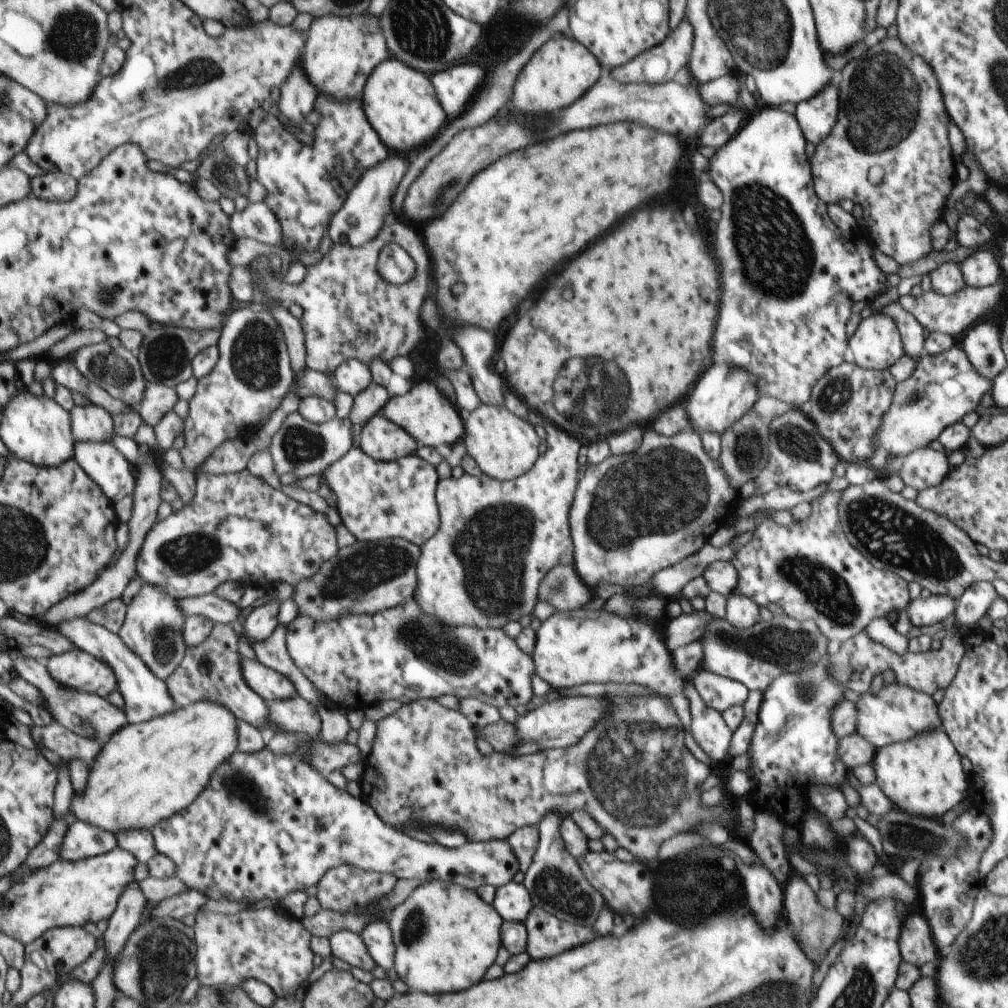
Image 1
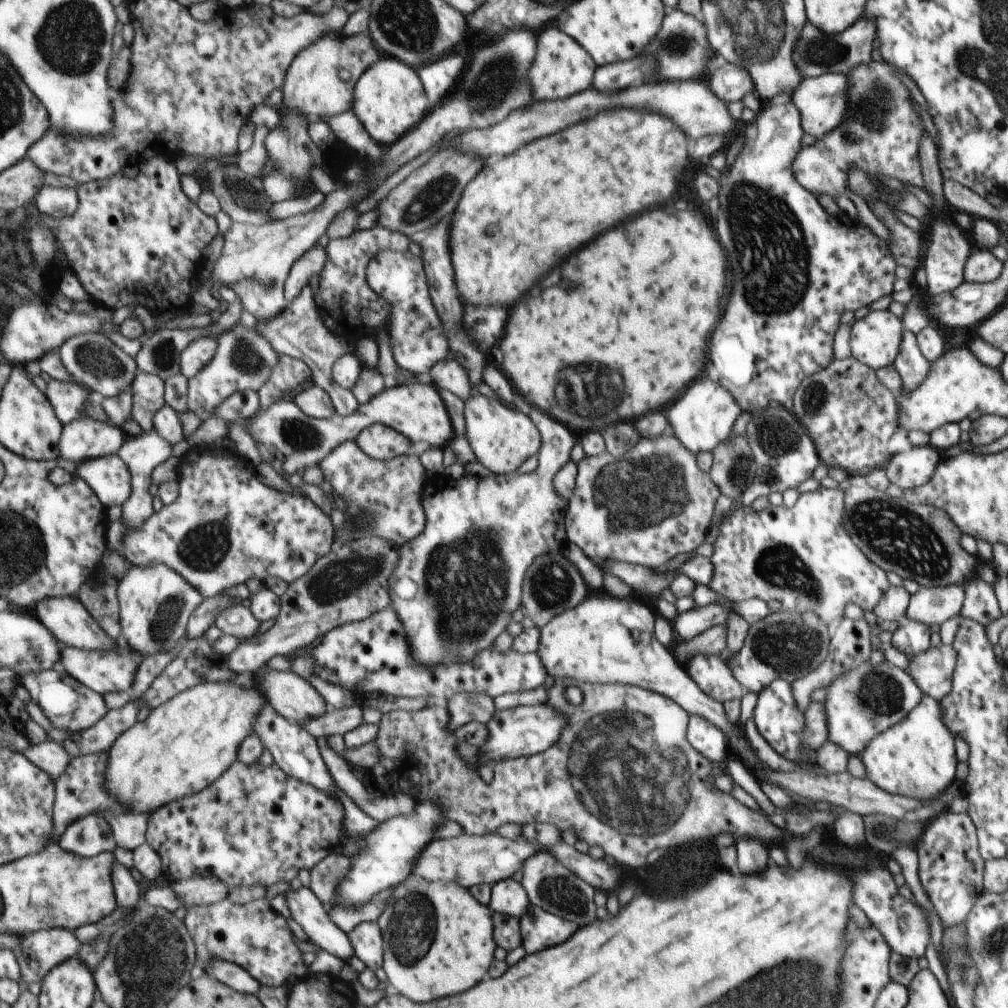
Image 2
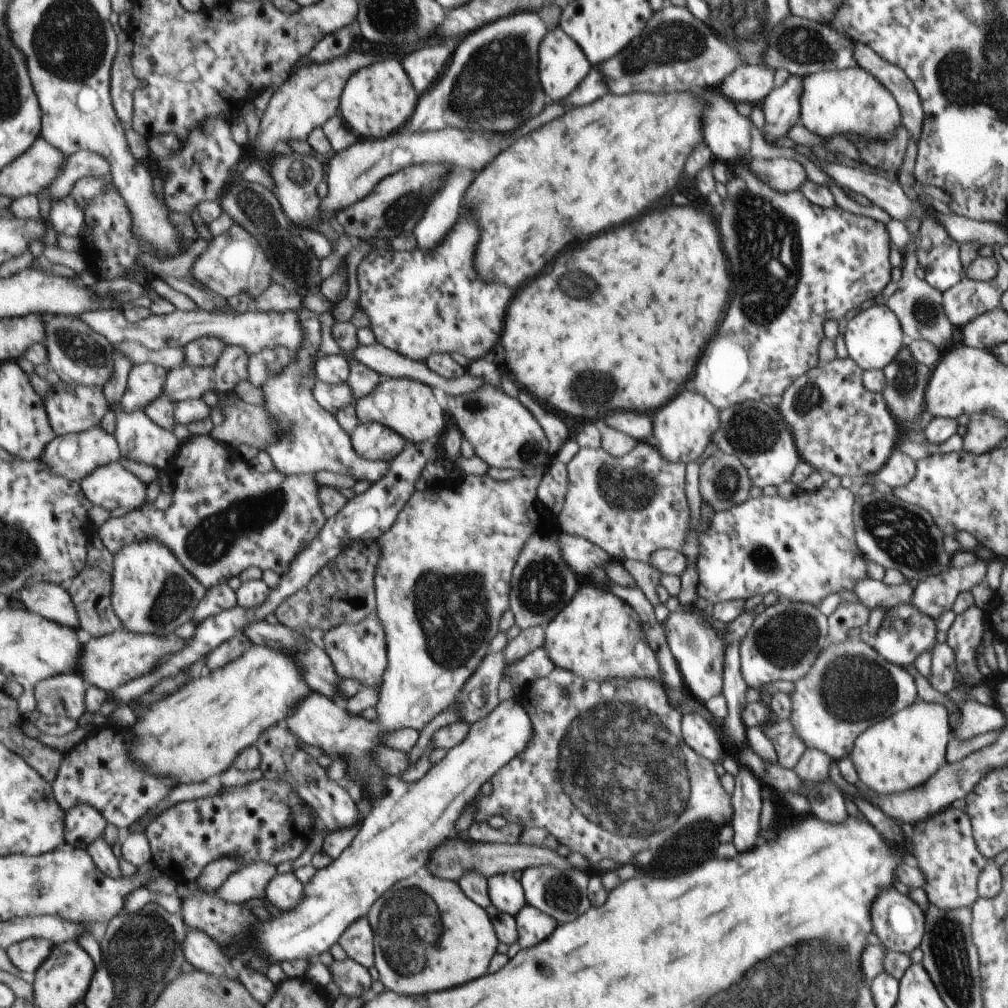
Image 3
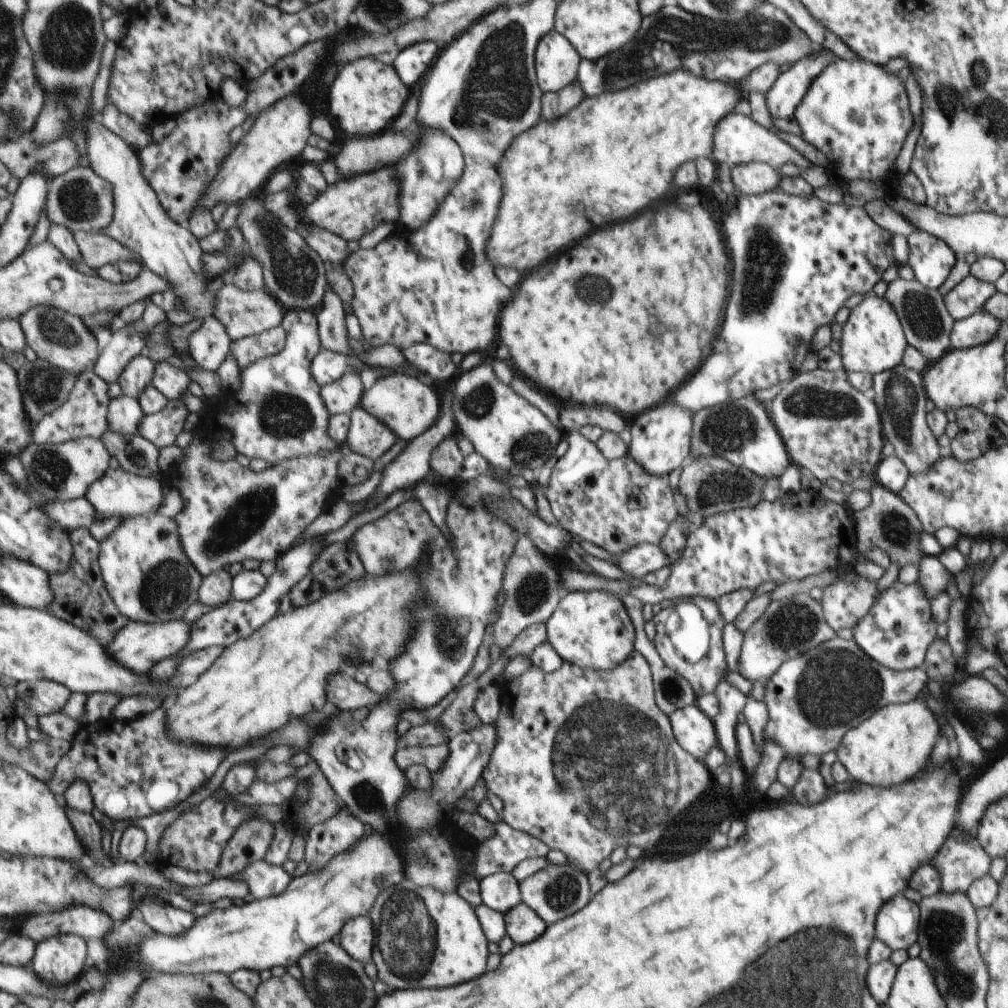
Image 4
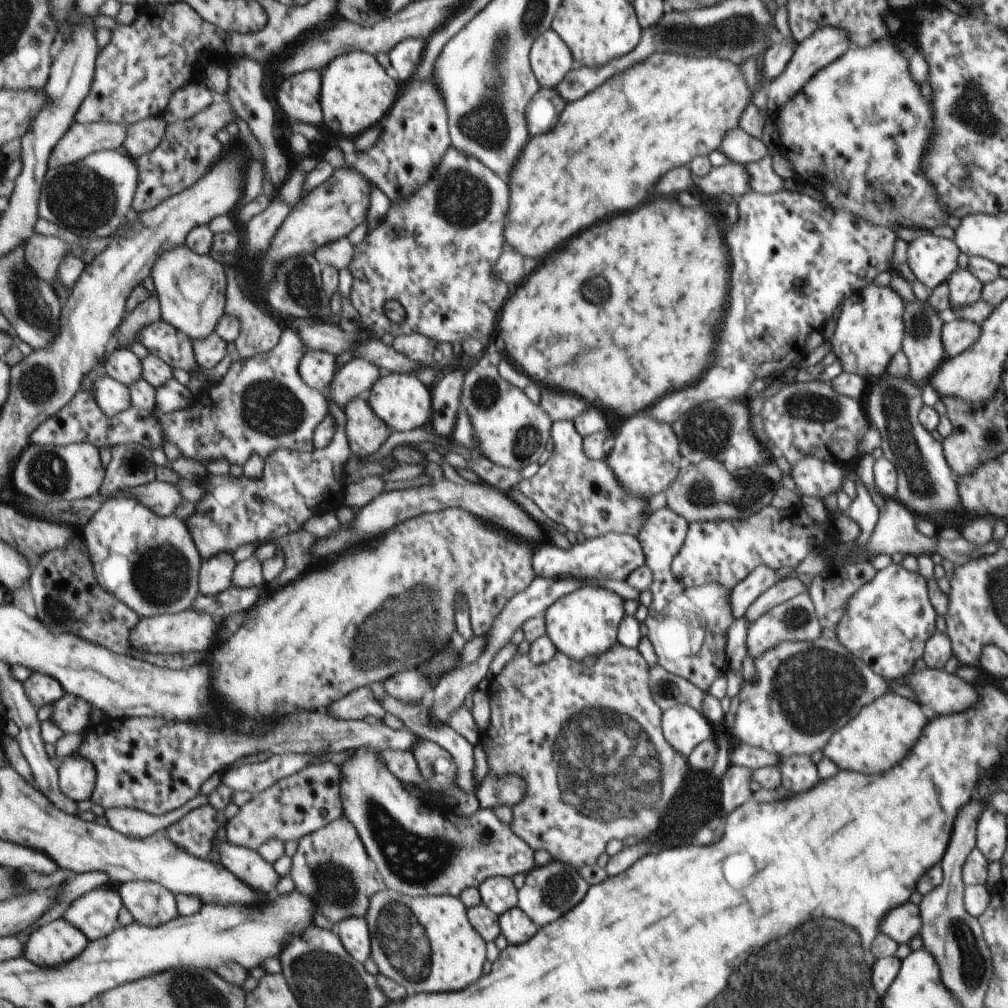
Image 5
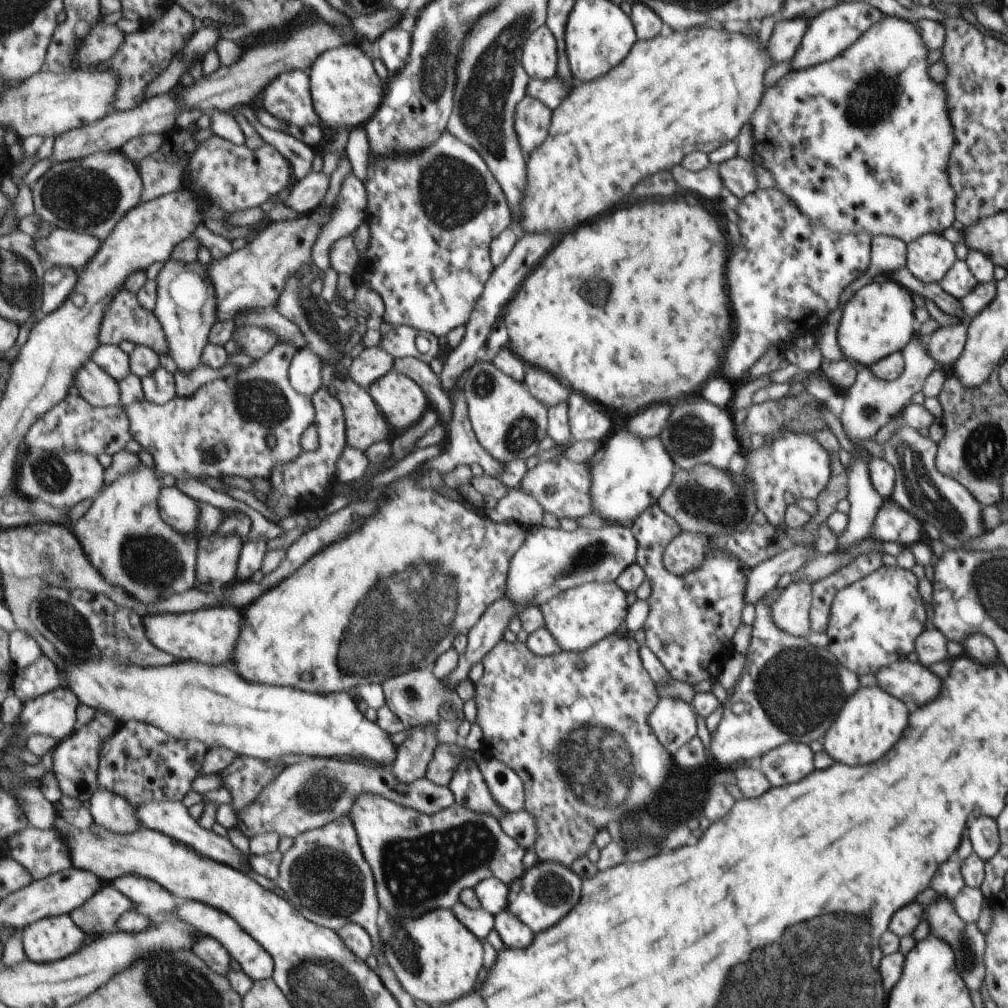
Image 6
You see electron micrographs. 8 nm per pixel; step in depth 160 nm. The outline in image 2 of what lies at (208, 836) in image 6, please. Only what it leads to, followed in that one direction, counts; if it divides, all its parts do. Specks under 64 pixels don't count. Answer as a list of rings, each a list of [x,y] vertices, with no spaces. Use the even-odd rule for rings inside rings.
[[[311,888],[284,895],[293,919],[318,947],[345,962],[356,956],[351,937],[328,916],[325,904]]]

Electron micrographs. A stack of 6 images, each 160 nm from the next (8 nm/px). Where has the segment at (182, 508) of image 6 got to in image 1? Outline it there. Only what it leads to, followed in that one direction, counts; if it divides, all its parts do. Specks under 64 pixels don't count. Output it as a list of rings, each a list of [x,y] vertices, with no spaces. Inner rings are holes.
[[[79,441],[74,459],[102,486],[113,503],[136,492],[135,468],[111,441]]]

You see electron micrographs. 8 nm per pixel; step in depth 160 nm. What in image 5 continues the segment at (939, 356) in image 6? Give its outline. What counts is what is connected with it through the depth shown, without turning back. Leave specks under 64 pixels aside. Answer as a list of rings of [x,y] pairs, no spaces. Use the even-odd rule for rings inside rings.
[[[954,319],[952,322],[941,326],[941,346],[945,358],[955,358],[963,353],[963,350],[974,345],[982,334],[982,328],[969,320]]]

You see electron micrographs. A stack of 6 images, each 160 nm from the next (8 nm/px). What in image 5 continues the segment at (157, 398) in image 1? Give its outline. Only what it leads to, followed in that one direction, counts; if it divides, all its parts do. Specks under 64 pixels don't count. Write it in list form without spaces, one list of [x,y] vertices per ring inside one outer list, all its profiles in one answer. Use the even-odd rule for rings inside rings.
[[[119,347],[111,351],[102,366],[108,376],[127,387],[143,377],[143,364],[139,356],[127,347]]]

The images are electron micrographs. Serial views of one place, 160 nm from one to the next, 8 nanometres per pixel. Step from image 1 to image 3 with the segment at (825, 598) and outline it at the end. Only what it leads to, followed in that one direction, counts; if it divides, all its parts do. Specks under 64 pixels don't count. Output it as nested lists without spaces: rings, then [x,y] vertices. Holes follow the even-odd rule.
[[[833,483],[831,485],[823,485],[811,492],[797,491],[789,500],[781,499],[777,495],[751,498],[741,504],[732,506],[724,511],[715,511],[711,518],[710,525],[705,535],[698,540],[698,553],[696,558],[696,572],[698,576],[697,594],[699,601],[704,605],[712,605],[725,601],[747,600],[759,594],[762,597],[767,592],[772,592],[785,601],[794,603],[809,603],[817,606],[827,595],[838,593],[839,590],[852,590],[857,581],[867,578],[866,560],[862,557],[858,548],[855,548],[855,558],[853,558],[853,525],[851,524],[851,504],[853,496],[849,489],[844,489]]]

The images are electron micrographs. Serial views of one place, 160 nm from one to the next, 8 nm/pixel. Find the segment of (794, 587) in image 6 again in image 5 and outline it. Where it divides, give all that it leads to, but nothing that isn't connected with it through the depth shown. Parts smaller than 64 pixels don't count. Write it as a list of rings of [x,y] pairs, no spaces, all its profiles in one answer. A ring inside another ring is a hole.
[[[807,592],[801,593],[779,603],[764,615],[757,618],[757,620],[749,623],[746,630],[746,654],[752,660],[755,660],[782,642],[814,641],[819,637],[821,629],[822,627],[818,621],[817,612],[814,610],[813,600]]]

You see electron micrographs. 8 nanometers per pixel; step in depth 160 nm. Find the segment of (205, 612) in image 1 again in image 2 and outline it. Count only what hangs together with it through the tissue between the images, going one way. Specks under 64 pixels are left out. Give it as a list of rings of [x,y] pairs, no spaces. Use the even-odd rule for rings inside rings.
[[[235,603],[225,607],[217,616],[215,626],[217,626],[223,634],[235,635],[238,639],[253,632],[257,632],[259,622],[252,613],[250,607],[241,603]]]

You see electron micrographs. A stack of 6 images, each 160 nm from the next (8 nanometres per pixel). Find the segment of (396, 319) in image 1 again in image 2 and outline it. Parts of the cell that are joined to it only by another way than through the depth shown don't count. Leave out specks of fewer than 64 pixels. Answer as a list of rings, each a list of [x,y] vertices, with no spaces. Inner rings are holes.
[[[379,224],[359,230],[344,239],[330,239],[326,246],[327,262],[319,274],[318,291],[314,296],[327,328],[333,334],[352,340],[355,345],[365,336],[375,338],[377,330],[382,329],[388,334],[392,304],[384,296],[377,294],[368,281],[368,266],[380,251],[379,238],[401,238],[403,246],[411,244],[411,240],[403,232],[392,231]]]

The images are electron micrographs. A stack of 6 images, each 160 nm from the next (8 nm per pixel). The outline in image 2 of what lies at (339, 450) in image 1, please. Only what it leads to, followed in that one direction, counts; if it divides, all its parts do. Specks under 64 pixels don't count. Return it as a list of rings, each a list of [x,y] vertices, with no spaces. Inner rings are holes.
[[[412,382],[384,390],[368,403],[362,404],[357,412],[349,416],[335,414],[328,419],[311,418],[305,414],[293,400],[283,400],[273,407],[259,410],[249,420],[249,434],[259,443],[271,448],[274,453],[283,453],[285,458],[282,469],[292,475],[320,465],[345,441],[355,441],[362,430],[377,423],[383,423],[401,434],[407,435],[412,442],[427,442],[430,447],[443,450],[455,438],[454,422],[448,408],[445,408],[442,394],[435,390],[435,385]]]

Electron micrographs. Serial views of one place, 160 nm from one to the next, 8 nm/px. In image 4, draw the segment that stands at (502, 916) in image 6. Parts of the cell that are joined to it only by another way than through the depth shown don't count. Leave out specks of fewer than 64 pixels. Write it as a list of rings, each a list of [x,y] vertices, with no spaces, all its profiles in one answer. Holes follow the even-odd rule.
[[[521,902],[505,913],[506,934],[515,945],[522,945],[541,937],[546,926],[531,907]]]

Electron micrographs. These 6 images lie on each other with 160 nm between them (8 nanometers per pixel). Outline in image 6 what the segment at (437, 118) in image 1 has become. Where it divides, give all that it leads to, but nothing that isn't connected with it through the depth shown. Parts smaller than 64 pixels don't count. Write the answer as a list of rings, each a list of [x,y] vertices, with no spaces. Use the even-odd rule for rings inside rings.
[[[343,45],[323,53],[309,70],[312,97],[322,122],[330,128],[365,127],[383,105],[386,81],[375,72],[372,56],[359,45]]]

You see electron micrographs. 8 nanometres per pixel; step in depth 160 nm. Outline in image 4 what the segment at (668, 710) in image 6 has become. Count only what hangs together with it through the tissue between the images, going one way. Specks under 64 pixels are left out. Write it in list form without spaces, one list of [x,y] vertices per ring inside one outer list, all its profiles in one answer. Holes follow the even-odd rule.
[[[695,704],[675,710],[669,715],[669,719],[678,745],[700,761],[718,743],[715,740],[717,732],[713,732],[714,724]]]

